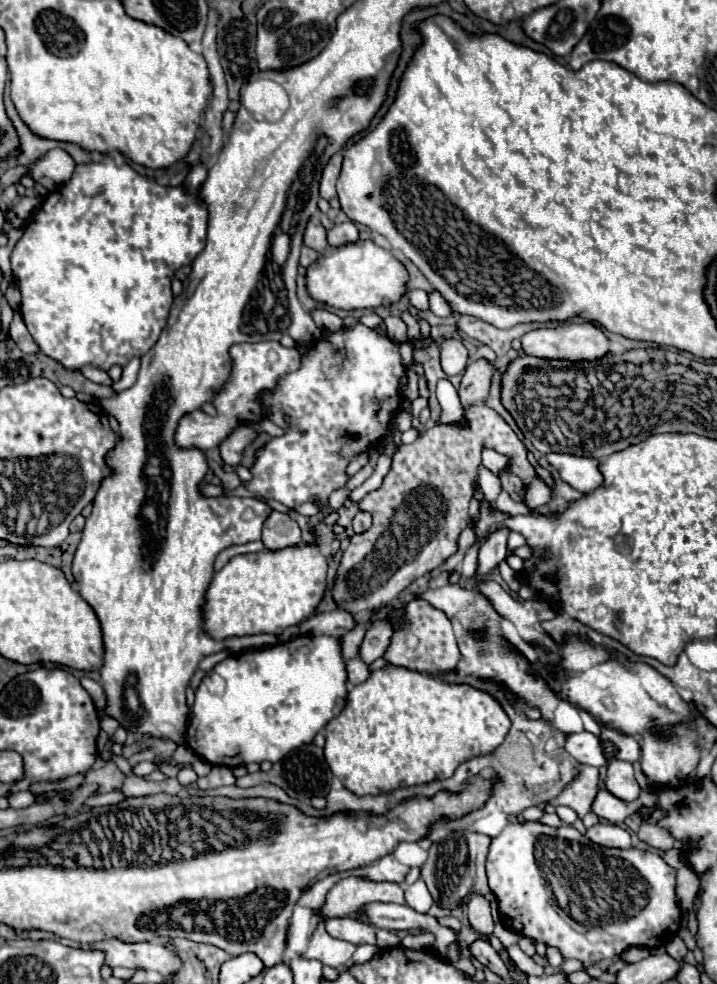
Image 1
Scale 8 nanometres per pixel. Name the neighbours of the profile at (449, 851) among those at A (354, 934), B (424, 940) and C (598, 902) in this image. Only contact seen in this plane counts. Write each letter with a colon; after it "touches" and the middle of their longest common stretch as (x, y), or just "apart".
A: apart
B: apart
C: touches (485, 866)

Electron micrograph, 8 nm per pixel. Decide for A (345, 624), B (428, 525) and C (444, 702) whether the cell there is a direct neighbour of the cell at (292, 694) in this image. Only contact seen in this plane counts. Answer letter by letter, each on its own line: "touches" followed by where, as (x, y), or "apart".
A: touches (320, 634)
B: touches (340, 649)
C: touches (339, 711)

